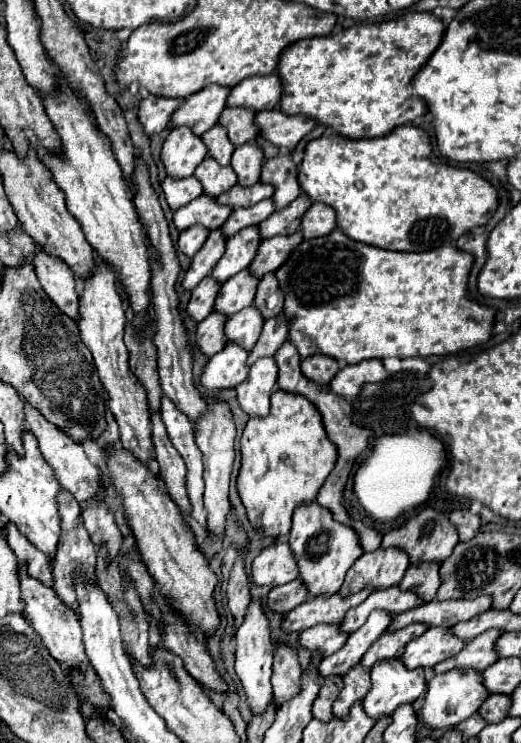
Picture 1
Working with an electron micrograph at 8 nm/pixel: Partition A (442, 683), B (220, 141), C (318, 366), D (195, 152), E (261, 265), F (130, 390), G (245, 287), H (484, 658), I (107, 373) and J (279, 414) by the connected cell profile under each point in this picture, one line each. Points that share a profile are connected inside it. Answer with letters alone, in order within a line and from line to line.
A
B
C
D
E
F I
G
H
J

